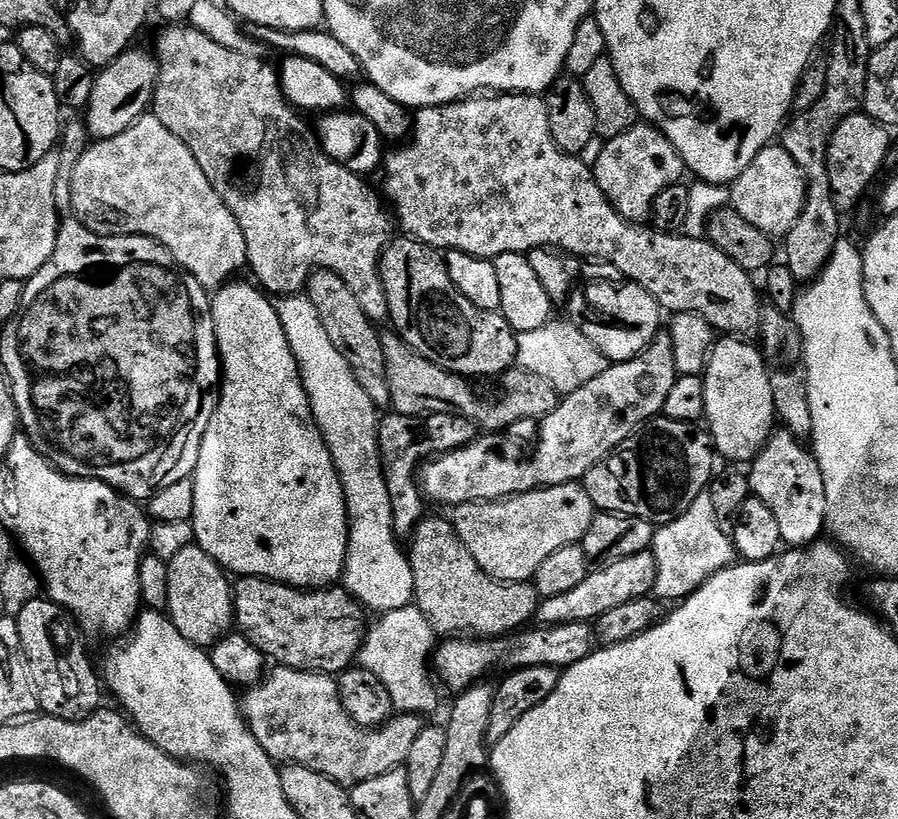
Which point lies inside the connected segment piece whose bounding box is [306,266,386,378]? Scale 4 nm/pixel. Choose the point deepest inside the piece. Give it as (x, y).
(342, 306)

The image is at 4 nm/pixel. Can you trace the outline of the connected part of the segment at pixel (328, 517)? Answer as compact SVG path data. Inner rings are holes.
M228 282L219 289L220 292L212 300L212 324L216 327L216 344L220 347L220 356L224 359L224 389L220 392L220 401L216 404L216 409L211 409L210 415L207 417L204 426L204 437L202 438L202 446L198 454L198 462L196 463L196 471L191 477L192 485L194 486L194 510L192 511L191 526L195 539L199 541L203 547L207 548L208 553L214 559L220 561L225 569L231 570L236 574L255 574L257 576L267 576L285 582L291 582L297 586L332 586L337 583L344 575L344 564L347 562L348 556L348 532L349 532L349 518L348 518L348 502L347 494L344 493L343 482L340 481L340 474L336 468L335 460L332 457L331 450L328 448L327 441L324 440L324 435L320 430L319 425L312 414L311 400L308 397L307 391L304 389L304 383L301 380L300 363L296 358L294 350L288 341L287 332L282 324L282 318L279 317L279 310L274 303L273 297L269 293L261 290L255 283L249 284L232 284L236 282Z

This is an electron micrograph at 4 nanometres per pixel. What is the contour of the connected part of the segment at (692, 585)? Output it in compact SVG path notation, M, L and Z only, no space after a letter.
M705 494L694 498L694 502L686 511L669 520L672 521L661 529L659 527L653 533L652 553L658 566L653 591L659 599L668 600L671 597L672 601L680 602L683 601L684 597L689 596L691 592L697 592L714 574L733 563L737 559L738 551L729 529L728 532L724 529L725 521L717 512L711 495Z

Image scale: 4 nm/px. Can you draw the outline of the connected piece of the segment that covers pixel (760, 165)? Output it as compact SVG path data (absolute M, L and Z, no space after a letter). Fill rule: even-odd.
M763 148L746 166L744 173L731 185L731 203L735 211L749 216L762 230L786 234L802 214L806 193L810 187L805 169L784 148ZM805 180L805 181L804 181Z

